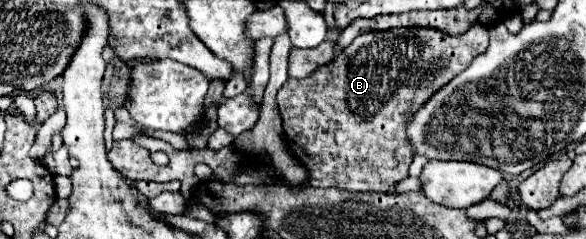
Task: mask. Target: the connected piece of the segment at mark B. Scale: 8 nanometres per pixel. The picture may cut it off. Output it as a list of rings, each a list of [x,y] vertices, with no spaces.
[[[474,23],[462,35],[448,35],[432,27],[406,27],[388,31],[370,31],[358,35],[342,49],[332,63],[318,67],[304,79],[286,81],[278,95],[278,111],[292,155],[304,163],[312,187],[338,187],[346,191],[392,193],[394,185],[408,175],[414,151],[406,139],[404,123],[434,91],[464,71],[470,61],[486,51],[488,27]]]

